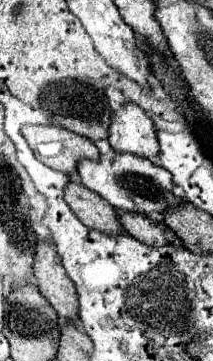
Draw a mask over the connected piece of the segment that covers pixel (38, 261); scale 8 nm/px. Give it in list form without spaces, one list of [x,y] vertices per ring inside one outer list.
[[[50,240],[36,242],[34,254],[34,278],[38,280],[38,288],[42,296],[54,306],[58,318],[62,322],[78,318],[78,296],[74,282],[66,276],[62,268],[56,246]]]

